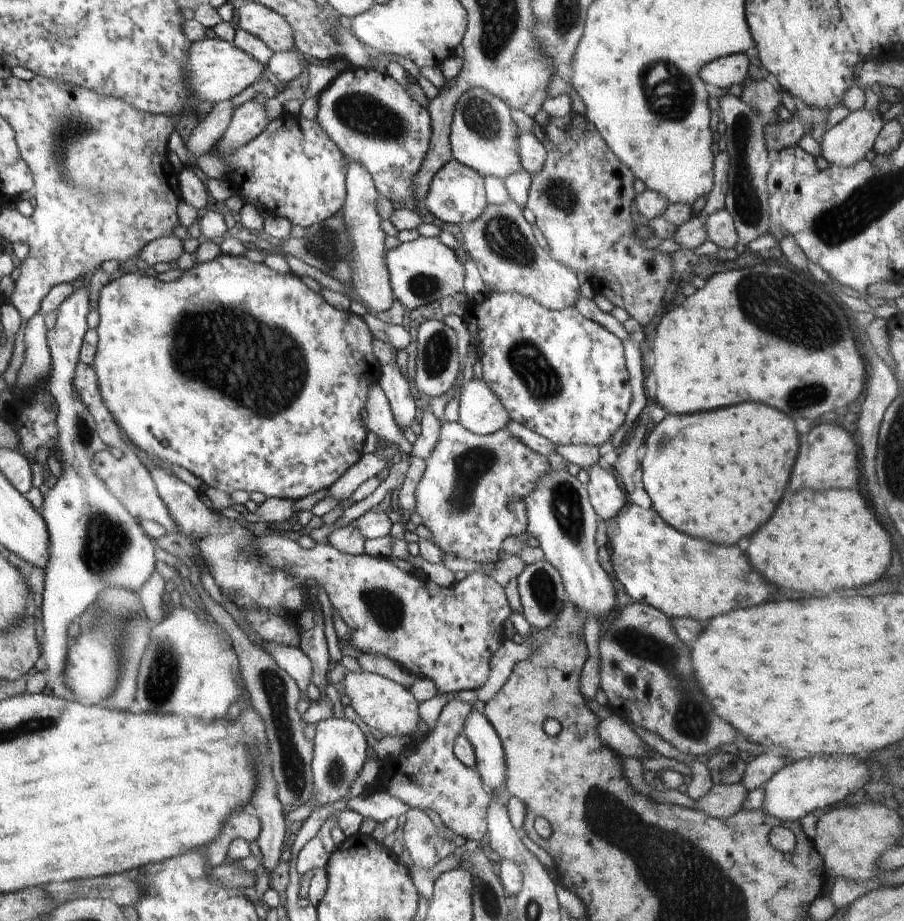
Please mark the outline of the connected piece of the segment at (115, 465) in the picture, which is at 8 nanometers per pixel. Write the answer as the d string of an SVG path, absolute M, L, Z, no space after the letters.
M79 362L76 373L73 384L80 399L88 406L97 425L97 434L105 447L93 457L93 468L105 481L105 484L109 486L109 490L128 508L132 516L137 517L139 520L152 520L152 522L163 526L168 533L177 532L178 528L175 527L172 514L158 495L156 482L153 481L150 474L149 464L142 463L138 456L134 454L131 446L128 446L127 441L123 440L117 422L114 421L113 414L109 412L105 402L102 401L96 370L90 365Z

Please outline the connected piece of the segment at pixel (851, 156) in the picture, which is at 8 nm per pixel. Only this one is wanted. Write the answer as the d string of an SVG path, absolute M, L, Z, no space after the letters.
M866 108L858 109L850 112L833 128L828 129L822 138L822 157L828 161L830 165L839 165L846 168L858 164L860 160L866 158L866 154L873 149L874 143L884 122L882 117L878 116L878 112L868 112Z

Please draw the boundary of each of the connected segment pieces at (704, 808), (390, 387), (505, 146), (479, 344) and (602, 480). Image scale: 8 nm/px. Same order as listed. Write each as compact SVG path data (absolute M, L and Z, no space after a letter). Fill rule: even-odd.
M740 783L713 784L711 790L696 801L697 810L711 818L726 819L741 810L747 794Z
M396 359L386 366L380 366L379 386L388 398L392 415L400 431L410 427L417 418L415 401L409 390L407 378L397 366Z
M473 87L465 91L455 105L449 142L451 154L458 163L475 169L482 177L489 175L497 177L502 181L512 174L523 169L517 150L517 134L520 132L514 125L510 115L510 107L500 98L489 94L484 88Z
M513 291L509 293L488 292L486 297L478 301L463 301L466 312L464 312L464 316L461 318L466 323L468 331L470 331L471 343L476 345L479 361L482 364L483 380L491 388L491 392L498 398L502 406L504 406L512 421L544 436L555 446L559 444L587 444L600 447L613 438L614 433L625 422L625 415L631 404L631 386L629 384L627 367L625 366L622 341L613 336L605 327L601 327L600 324L582 317L582 314L574 306L562 311L548 309L542 307L542 304L539 304L536 300Z
M597 464L587 469L590 480L586 485L586 491L594 511L604 521L615 518L626 504L624 492L618 486L618 480L616 480L612 469L604 470Z

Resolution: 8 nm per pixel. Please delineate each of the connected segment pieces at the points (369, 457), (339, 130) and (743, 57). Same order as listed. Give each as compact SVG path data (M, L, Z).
M376 452L363 454L357 464L344 472L338 480L328 489L326 497L333 498L341 504L344 500L352 497L352 494L364 483L379 474L387 467L387 461L382 460Z
M366 68L341 71L317 98L317 124L346 159L362 164L370 172L377 193L392 203L413 196L414 176L421 168L431 138L427 108L412 100L388 74Z
M734 54L708 62L699 71L699 76L705 84L729 90L733 84L742 86L747 80L749 70L750 60L747 54Z

